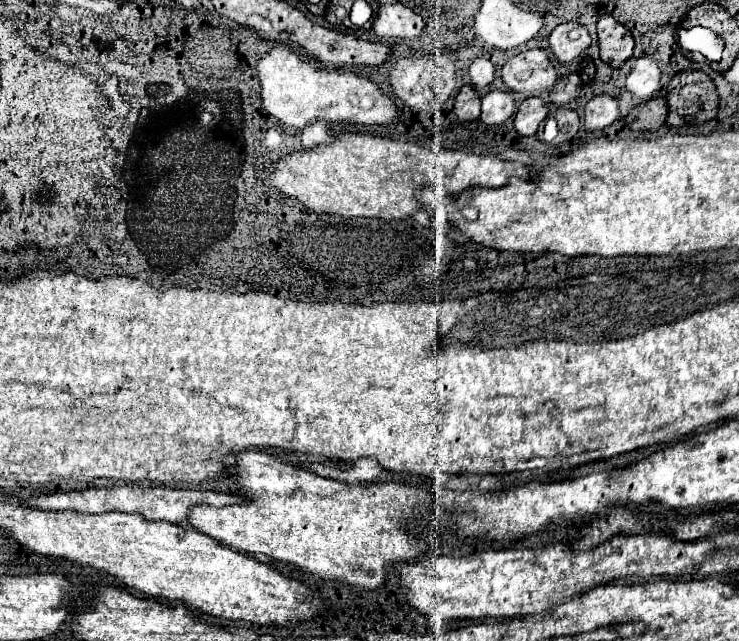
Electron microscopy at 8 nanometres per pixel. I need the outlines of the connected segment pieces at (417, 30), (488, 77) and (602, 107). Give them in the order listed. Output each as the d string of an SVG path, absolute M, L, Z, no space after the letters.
M395 3L379 7L371 33L377 35L379 39L413 39L421 35L423 27L425 27L423 19L413 9Z
M477 57L471 67L469 67L469 77L471 77L471 83L475 87L485 87L493 81L493 75L495 75L495 67L491 61L487 61L485 57Z
M597 95L585 105L585 129L599 131L609 127L619 117L617 99L609 95Z

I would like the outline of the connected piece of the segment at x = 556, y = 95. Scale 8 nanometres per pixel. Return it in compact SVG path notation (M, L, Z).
M563 77L557 87L549 93L549 101L557 107L567 105L571 99L575 99L579 95L579 87L581 87L581 79L579 77Z

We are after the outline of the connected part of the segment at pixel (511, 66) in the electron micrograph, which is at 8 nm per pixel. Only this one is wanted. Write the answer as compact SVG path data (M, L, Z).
M529 49L517 53L501 67L503 83L517 93L535 95L537 91L547 91L557 79L557 71L549 61L547 51Z

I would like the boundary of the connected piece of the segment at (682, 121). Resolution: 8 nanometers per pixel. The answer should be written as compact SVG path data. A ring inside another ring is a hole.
M679 71L671 77L667 89L669 117L667 127L705 123L717 115L717 93L711 77L703 71Z

